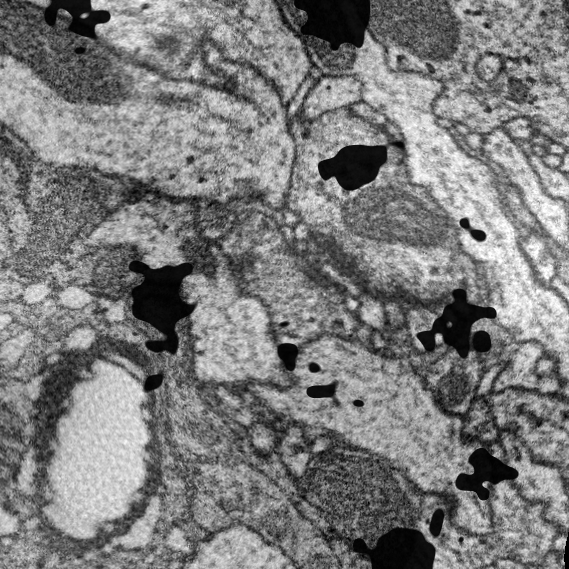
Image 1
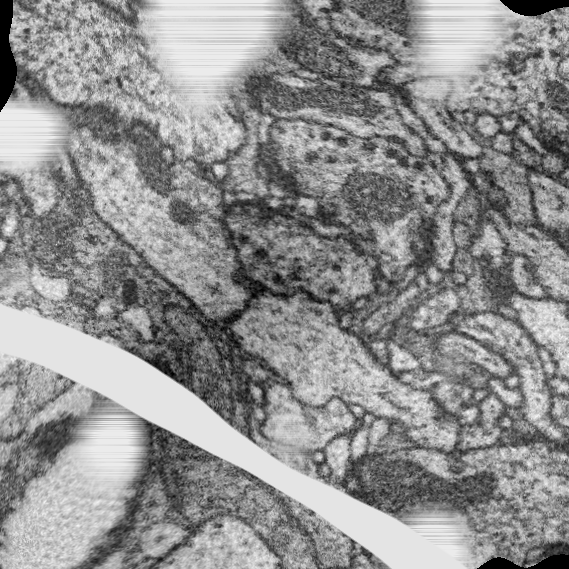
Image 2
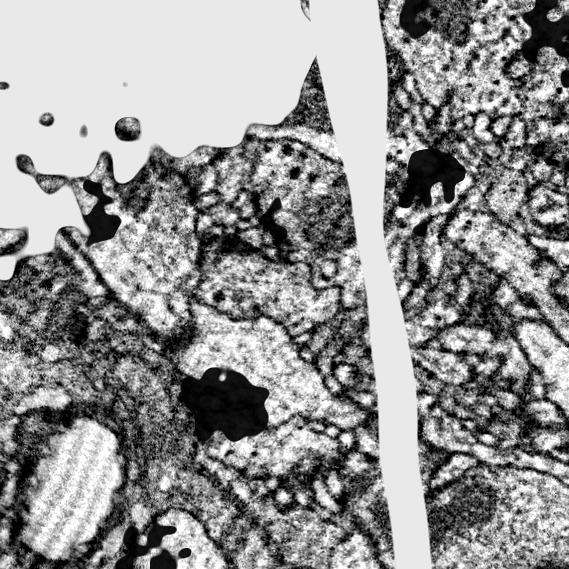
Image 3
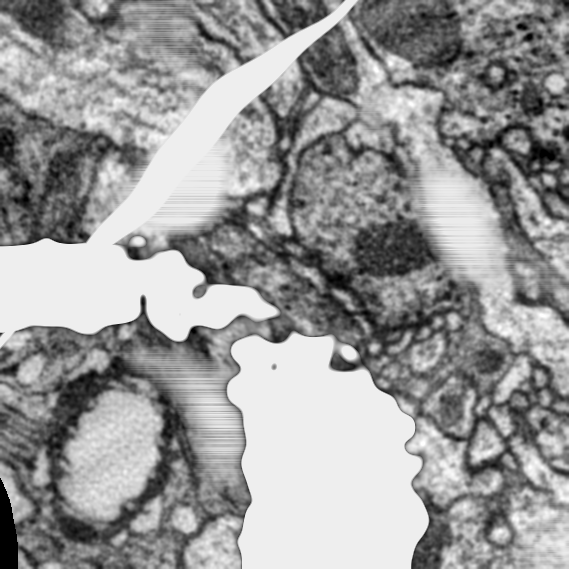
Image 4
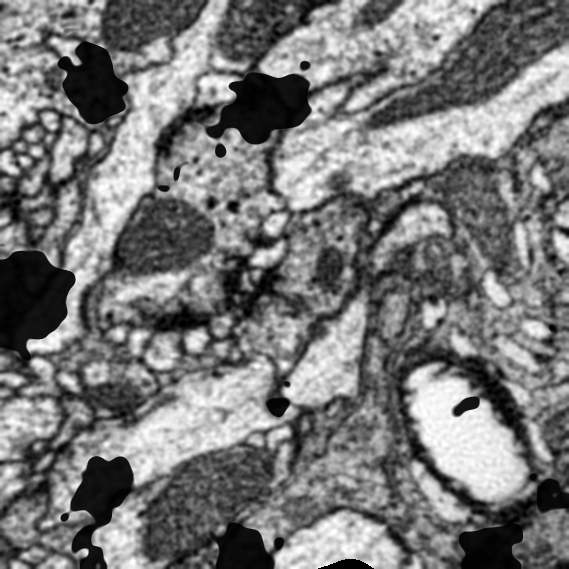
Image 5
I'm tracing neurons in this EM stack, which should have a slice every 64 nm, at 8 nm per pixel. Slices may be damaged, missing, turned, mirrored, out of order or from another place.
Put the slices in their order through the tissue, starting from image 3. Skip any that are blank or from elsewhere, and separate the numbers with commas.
3, 2, 4, 1, 5

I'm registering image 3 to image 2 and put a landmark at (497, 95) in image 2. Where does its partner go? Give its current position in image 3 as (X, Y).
(496, 100)

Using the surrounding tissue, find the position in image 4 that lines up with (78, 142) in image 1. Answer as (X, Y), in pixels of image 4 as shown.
(63, 99)

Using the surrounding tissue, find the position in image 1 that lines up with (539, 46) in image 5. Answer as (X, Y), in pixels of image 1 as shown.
(19, 53)

